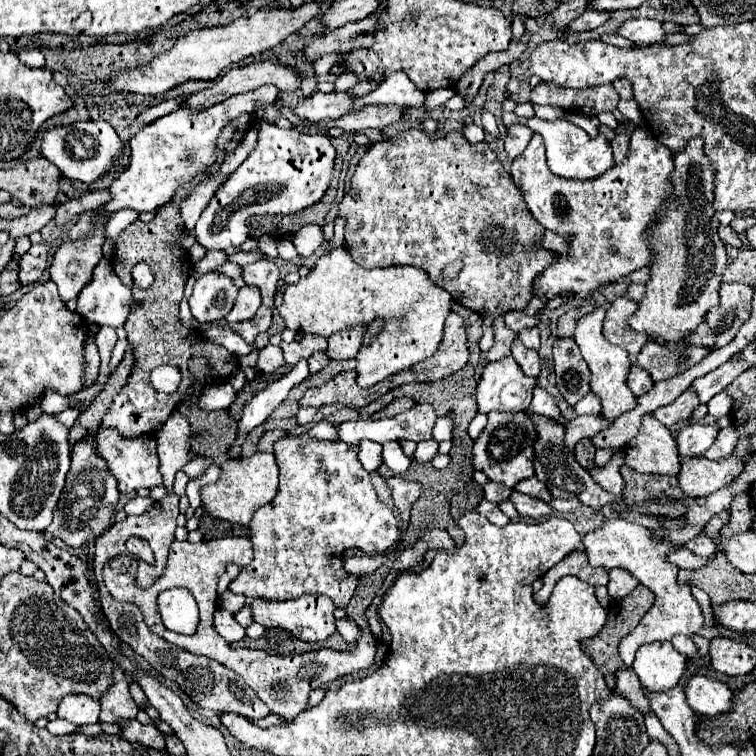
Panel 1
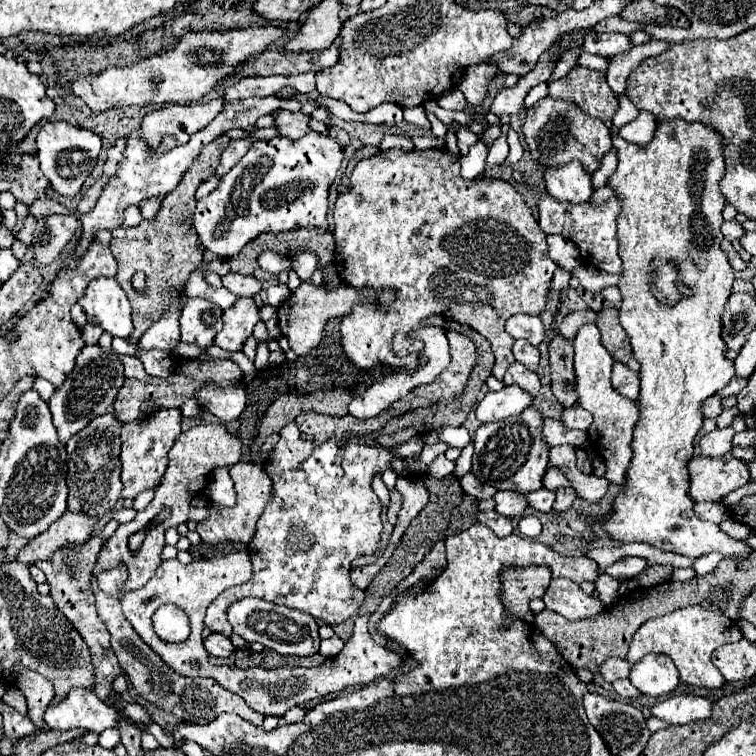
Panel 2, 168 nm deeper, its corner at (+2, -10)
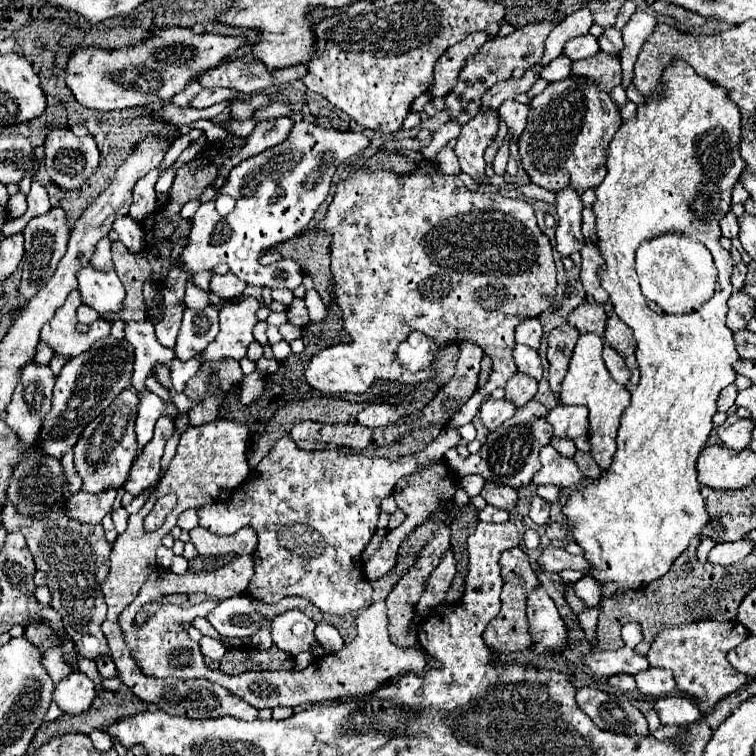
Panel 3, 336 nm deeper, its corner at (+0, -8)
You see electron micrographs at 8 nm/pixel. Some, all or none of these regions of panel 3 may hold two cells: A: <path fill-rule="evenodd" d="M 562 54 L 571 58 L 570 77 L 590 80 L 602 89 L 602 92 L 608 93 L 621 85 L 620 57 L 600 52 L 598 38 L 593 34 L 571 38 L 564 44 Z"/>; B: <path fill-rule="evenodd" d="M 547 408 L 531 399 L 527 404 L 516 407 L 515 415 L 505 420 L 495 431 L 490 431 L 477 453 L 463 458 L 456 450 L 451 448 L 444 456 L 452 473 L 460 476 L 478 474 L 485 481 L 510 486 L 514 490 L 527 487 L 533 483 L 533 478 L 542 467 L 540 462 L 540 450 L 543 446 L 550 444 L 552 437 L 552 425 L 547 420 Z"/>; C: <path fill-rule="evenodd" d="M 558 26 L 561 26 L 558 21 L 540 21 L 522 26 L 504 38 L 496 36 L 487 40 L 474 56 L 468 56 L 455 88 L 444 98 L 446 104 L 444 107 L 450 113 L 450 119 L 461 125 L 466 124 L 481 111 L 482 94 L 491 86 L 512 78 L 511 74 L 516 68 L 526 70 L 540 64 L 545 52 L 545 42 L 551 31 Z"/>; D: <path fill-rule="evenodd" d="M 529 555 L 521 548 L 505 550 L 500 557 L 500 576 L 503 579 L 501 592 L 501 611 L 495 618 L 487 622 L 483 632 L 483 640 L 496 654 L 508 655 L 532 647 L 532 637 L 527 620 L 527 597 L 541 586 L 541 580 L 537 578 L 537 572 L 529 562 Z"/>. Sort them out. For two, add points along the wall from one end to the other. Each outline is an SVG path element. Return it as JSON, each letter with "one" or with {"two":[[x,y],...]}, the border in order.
{"A":{"two":[[599,51],[594,55],[572,61]]},"B":"one","C":"one","D":"one"}

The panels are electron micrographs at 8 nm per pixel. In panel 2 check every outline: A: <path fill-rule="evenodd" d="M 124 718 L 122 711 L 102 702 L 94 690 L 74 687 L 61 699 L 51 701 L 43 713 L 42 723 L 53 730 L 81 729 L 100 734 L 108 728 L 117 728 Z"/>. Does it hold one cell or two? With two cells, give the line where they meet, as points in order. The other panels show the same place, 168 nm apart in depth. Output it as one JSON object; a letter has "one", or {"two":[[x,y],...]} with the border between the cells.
{"A":"one"}

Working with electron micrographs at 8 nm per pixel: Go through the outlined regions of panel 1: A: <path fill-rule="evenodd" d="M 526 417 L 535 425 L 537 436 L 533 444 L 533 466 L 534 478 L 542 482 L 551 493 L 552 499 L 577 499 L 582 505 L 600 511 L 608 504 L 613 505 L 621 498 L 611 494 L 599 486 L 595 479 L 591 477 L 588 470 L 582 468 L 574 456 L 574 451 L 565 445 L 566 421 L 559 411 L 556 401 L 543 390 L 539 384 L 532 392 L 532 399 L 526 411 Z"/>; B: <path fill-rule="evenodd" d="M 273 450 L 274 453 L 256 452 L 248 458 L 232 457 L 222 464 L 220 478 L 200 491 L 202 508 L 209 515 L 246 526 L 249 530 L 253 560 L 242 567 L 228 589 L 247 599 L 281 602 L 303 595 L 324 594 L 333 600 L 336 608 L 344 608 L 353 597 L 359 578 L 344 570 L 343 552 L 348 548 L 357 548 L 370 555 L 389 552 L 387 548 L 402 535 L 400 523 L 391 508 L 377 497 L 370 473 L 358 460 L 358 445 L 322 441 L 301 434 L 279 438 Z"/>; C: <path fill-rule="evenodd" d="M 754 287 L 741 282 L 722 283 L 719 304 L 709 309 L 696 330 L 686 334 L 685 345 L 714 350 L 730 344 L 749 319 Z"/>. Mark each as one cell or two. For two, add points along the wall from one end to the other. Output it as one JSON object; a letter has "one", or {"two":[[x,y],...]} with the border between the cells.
{"A":{"two":[[528,411],[547,415],[564,424]]},"B":{"two":[[274,453],[278,469],[277,490],[271,499],[252,514],[248,526]]},"C":"one"}

